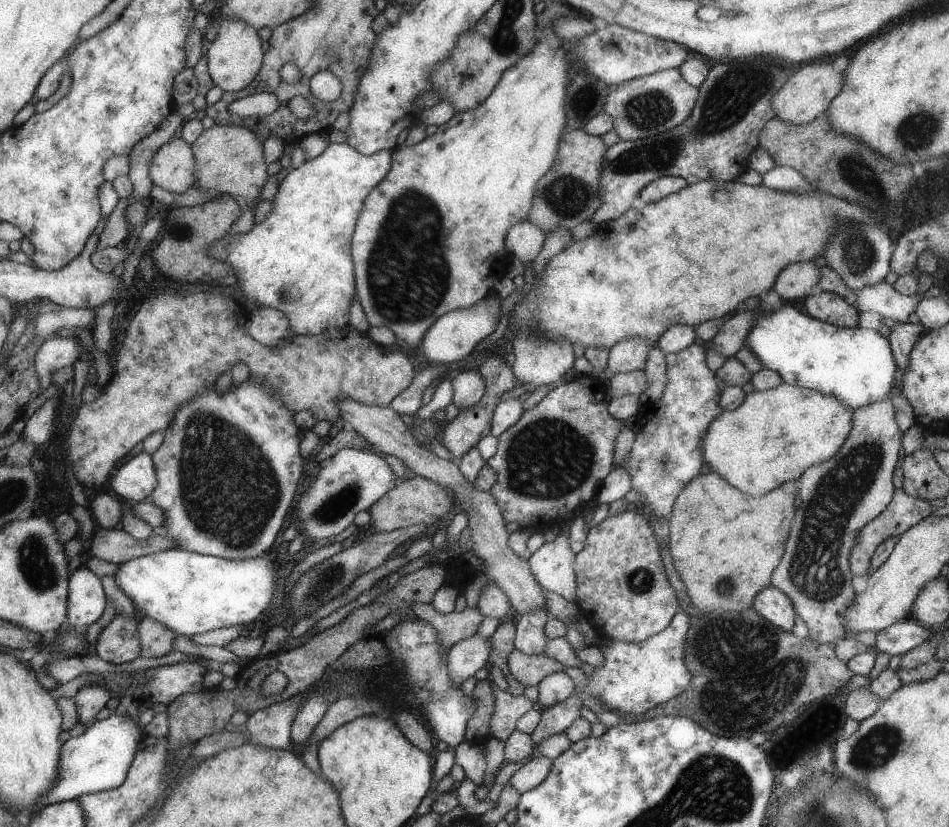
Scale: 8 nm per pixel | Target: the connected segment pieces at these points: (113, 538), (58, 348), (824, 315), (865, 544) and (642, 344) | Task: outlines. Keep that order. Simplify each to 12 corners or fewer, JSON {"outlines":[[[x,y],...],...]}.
{"outlines":[[[97,527],[94,557],[117,564],[175,546],[156,529],[137,540]],[[78,338],[45,341],[35,358],[39,394],[80,357]],[[833,293],[806,295],[805,312],[821,322],[855,327],[857,310]],[[894,489],[883,512],[861,528],[849,550],[853,576],[889,536],[899,538],[931,515],[927,500]],[[621,340],[609,348],[606,367],[614,374],[643,371],[649,344]]]}

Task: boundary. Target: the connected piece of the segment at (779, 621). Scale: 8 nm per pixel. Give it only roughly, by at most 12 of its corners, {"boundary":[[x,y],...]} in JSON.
{"boundary":[[777,587],[760,590],[751,607],[781,630],[791,630],[796,610]]}

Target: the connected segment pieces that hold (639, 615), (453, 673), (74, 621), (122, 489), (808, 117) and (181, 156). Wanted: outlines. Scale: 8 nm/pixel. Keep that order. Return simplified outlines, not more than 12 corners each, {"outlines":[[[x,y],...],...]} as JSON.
{"outlines":[[[632,508],[573,558],[583,618],[643,642],[677,613],[653,532]],[[471,634],[447,651],[451,686],[488,667],[489,638]],[[86,565],[70,578],[67,623],[91,626],[109,599]],[[140,451],[114,471],[124,501],[144,502],[157,486],[152,455]],[[833,59],[801,65],[769,102],[775,117],[807,124],[844,85]],[[171,136],[149,160],[155,186],[193,186],[193,154]]]}

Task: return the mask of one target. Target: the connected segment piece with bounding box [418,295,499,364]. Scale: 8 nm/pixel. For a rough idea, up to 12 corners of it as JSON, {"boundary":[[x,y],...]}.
{"boundary":[[499,302],[437,318],[419,342],[435,364],[465,358],[493,332]]}

